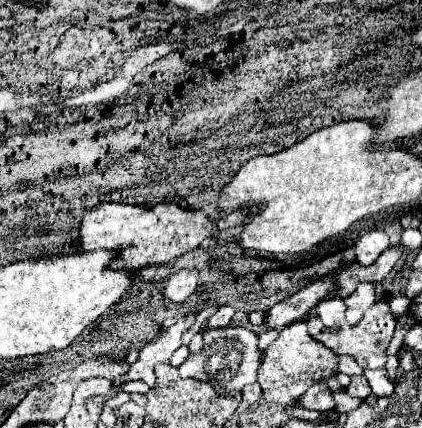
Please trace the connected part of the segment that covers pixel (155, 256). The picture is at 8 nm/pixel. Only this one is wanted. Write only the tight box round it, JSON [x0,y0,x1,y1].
[81,202,247,268]

